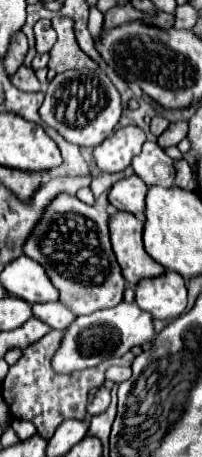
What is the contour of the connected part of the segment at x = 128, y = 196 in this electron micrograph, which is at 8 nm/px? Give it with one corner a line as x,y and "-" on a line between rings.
134,174
134,176
122,178
114,184
108,194
108,200
118,210
124,210
130,214
142,214
146,190
148,190
148,186
144,184
144,180

